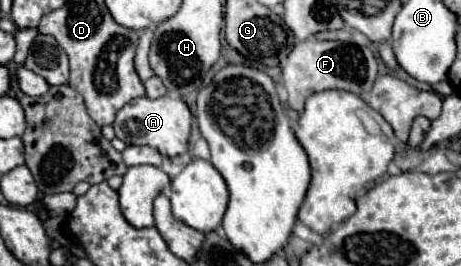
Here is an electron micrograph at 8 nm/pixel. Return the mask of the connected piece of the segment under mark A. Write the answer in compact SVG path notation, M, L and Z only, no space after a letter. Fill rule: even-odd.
M160 96L156 100L152 98L136 98L126 108L122 108L116 114L114 120L114 130L120 140L126 144L138 144L138 146L152 146L158 152L162 152L168 158L174 158L178 154L184 154L188 150L188 140L190 140L190 130L192 130L192 114L190 108L186 106L184 100L174 100L170 96Z

